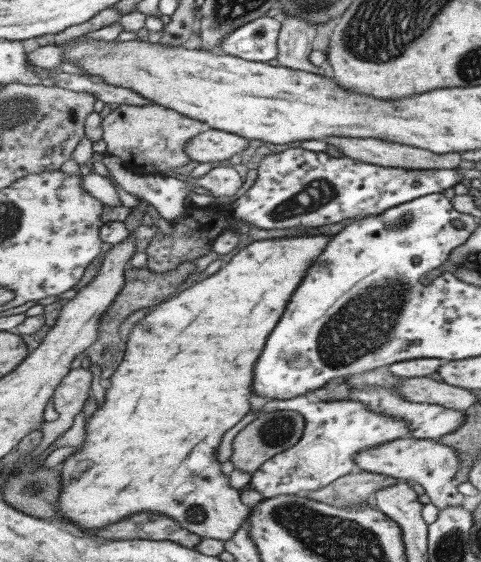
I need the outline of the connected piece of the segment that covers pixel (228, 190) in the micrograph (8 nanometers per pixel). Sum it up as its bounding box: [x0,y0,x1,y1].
[188,167,241,197]

